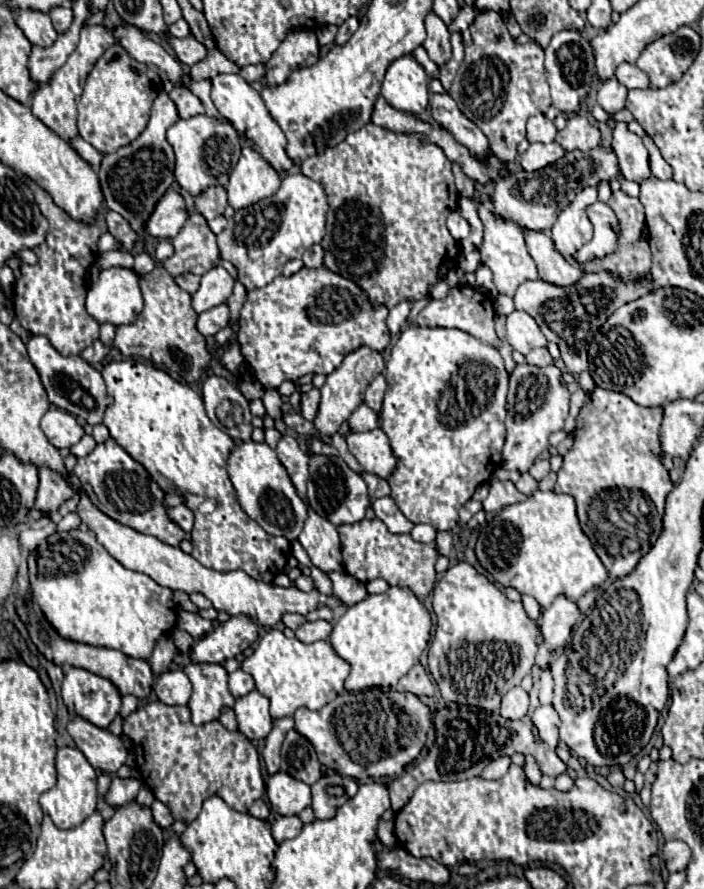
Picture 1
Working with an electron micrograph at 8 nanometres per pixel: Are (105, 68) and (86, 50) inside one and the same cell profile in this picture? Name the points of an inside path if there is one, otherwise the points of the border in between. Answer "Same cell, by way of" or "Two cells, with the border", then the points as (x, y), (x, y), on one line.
Two cells, with the border (78, 135), (76, 125), (78, 103), (82, 96), (86, 77), (105, 50), (108, 50), (115, 44), (120, 44)

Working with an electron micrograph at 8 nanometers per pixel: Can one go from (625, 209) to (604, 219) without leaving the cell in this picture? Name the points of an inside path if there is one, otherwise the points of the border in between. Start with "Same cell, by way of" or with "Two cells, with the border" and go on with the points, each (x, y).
Two cells, with the border (599, 259), (604, 259), (605, 256), (613, 255), (618, 250), (618, 239), (621, 233), (619, 219), (617, 218), (615, 211), (607, 204)

